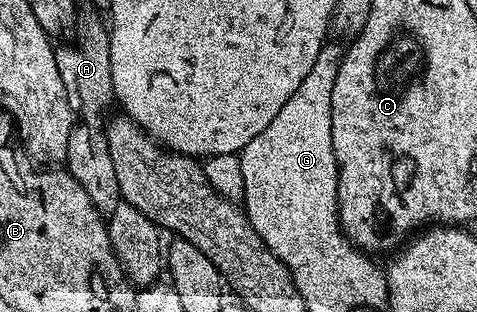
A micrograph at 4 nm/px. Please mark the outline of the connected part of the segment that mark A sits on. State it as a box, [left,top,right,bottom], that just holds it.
[55,19,121,215]

